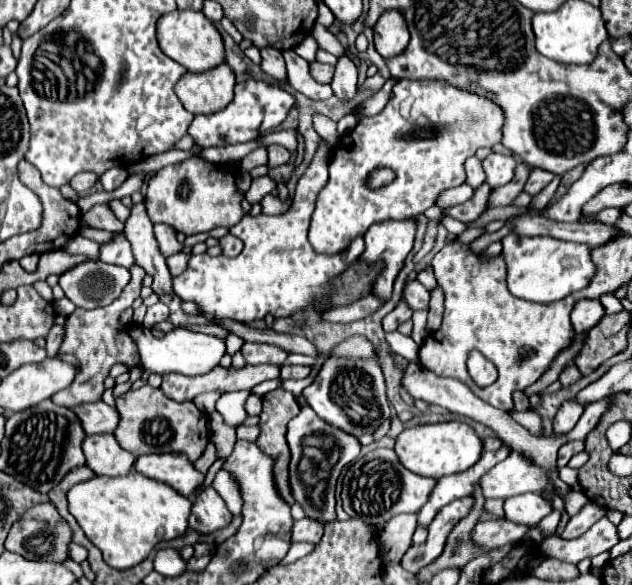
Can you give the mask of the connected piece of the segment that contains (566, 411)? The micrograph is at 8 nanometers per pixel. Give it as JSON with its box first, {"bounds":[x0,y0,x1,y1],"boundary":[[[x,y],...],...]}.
{"bounds":[554,399,584,435],"boundary":[[[570,399],[570,401],[564,401],[562,407],[558,409],[556,417],[554,417],[554,435],[564,435],[568,431],[574,429],[574,425],[578,423],[578,419],[582,417],[584,413],[584,405],[578,403],[576,399]]]}

